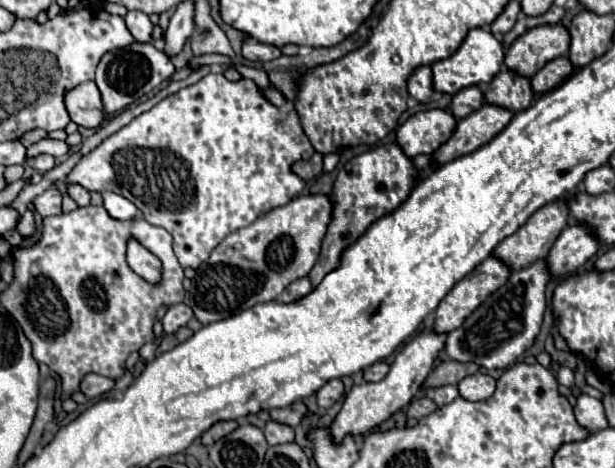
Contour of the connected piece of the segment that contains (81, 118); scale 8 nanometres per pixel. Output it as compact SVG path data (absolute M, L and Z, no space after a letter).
M84 82L78 84L78 88L70 88L70 92L64 96L64 104L72 122L78 126L96 128L104 120L100 92L94 82Z

